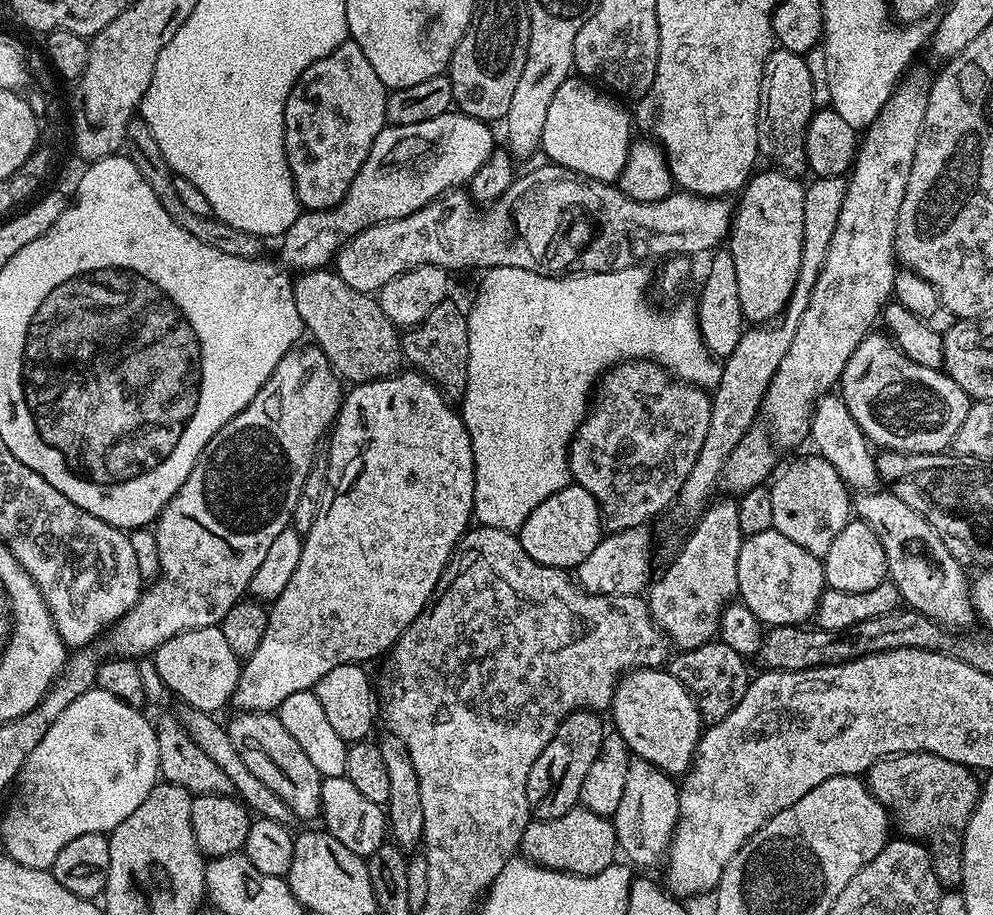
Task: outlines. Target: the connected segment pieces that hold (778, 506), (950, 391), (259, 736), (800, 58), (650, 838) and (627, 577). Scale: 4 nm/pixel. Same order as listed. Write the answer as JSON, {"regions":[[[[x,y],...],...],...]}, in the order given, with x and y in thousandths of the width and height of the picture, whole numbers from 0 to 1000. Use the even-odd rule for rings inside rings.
{"regions":[[[[817,497],[800,504],[785,521],[782,519],[776,526],[779,549],[777,576],[792,584],[796,592],[804,592],[808,601],[816,601],[816,605],[829,610],[836,601],[840,588],[848,584],[848,575],[854,573],[860,560],[860,551],[856,542],[854,546],[856,533],[850,528],[844,514],[840,514],[840,509],[826,497]]],[[[875,365],[868,374],[864,374],[864,383],[856,387],[856,396],[852,396],[852,404],[848,404],[844,432],[852,439],[852,448],[860,452],[860,461],[864,461],[866,469],[883,491],[912,495],[950,495],[965,474],[965,466],[973,461],[977,445],[976,433],[971,430],[969,422],[965,422],[965,417],[951,410],[948,403],[916,396],[916,391],[908,387],[897,366],[882,366]]],[[[239,777],[234,788],[229,788],[228,795],[232,802],[232,811],[236,811],[236,820],[248,833],[252,846],[260,850],[271,863],[276,863],[288,881],[292,881],[295,893],[303,892],[306,896],[318,896],[322,890],[324,877],[324,855],[326,849],[320,846],[320,840],[308,828],[304,815],[296,811],[296,807],[284,793],[278,778],[244,778]]],[[[782,51],[771,63],[767,94],[765,95],[765,119],[763,120],[763,164],[780,179],[782,185],[795,191],[806,192],[813,187],[811,143],[818,130],[818,79],[809,60]]],[[[638,828],[630,842],[630,860],[618,893],[620,921],[633,945],[657,949],[670,943],[677,913],[685,893],[685,863],[682,854],[650,831]]],[[[652,576],[611,583],[598,597],[594,610],[579,622],[578,630],[588,646],[599,651],[645,651],[658,633],[657,586]]]]}

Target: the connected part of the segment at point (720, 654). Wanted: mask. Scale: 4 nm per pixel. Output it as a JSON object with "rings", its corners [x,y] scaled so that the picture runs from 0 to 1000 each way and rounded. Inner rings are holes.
{"rings":[[[718,697],[702,708],[682,711],[672,722],[671,733],[683,741],[687,750],[691,750],[693,757],[705,772],[706,788],[714,792],[727,789],[727,785],[731,785],[731,780],[735,780],[735,776],[739,776],[739,772],[747,767],[747,758],[751,758],[755,746],[753,730],[749,726],[752,726],[750,718],[735,710],[735,706],[731,706],[728,699]]]}

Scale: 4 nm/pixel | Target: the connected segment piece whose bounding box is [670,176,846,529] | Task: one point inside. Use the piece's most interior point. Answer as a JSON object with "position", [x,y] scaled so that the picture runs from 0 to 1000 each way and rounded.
{"position":[751,408]}

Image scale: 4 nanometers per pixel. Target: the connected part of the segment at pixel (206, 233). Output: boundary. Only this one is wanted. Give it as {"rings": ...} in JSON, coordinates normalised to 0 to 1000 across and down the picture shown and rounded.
{"rings":[[[134,129],[127,138],[124,165],[129,174],[135,177],[135,181],[139,181],[139,190],[143,190],[143,195],[151,199],[151,208],[155,208],[155,216],[163,221],[163,230],[167,230],[167,234],[171,234],[171,238],[175,238],[179,247],[195,256],[199,264],[207,264],[207,269],[216,269],[216,273],[224,273],[224,278],[233,278],[237,281],[261,283],[267,277],[265,275],[267,267],[265,259],[248,256],[246,251],[240,251],[239,248],[228,247],[217,239],[200,236],[187,230],[183,216],[179,216],[179,208],[175,208],[177,192],[167,177],[167,173],[163,173],[163,164],[159,161],[159,154],[155,151],[155,146],[151,146],[151,138],[147,138],[144,129]]]}

